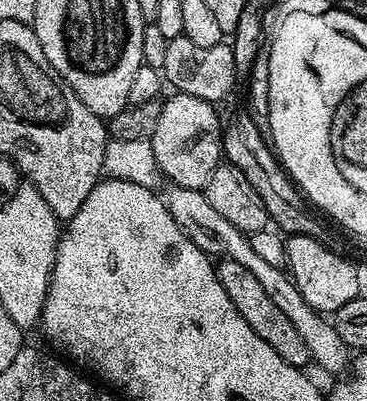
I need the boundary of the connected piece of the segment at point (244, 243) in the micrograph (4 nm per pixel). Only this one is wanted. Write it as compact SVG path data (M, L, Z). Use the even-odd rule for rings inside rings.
M173 185L170 190L167 204L178 227L203 252L214 258L234 261L241 267L247 267L247 271L251 271L251 275L255 275L255 279L259 279L259 284L263 287L263 291L267 291L267 296L275 302L275 307L279 307L279 311L283 311L283 315L287 315L287 319L291 319L295 331L299 331L299 339L303 339L303 343L307 347L310 362L314 366L317 364L325 373L342 372L341 374L344 374L351 365L351 348L339 337L332 320L326 314L316 313L311 307L311 303L307 303L307 299L303 299L299 287L288 272L282 266L267 263L267 259L260 257L259 251L255 251L255 247L251 247L248 236L240 233L231 223L227 223L227 219L223 219L223 215L219 215L219 211L215 211L215 207L211 207L211 203L207 203L202 190L188 189L179 185Z

